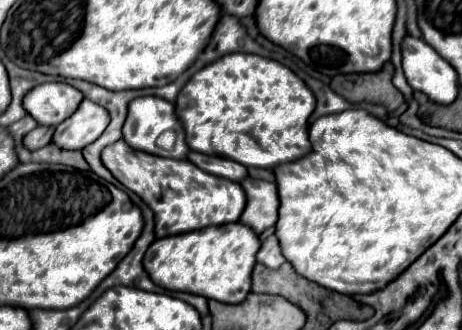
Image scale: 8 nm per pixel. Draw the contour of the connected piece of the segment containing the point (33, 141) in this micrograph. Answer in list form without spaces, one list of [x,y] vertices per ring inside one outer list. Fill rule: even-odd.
[[[40,125],[40,127],[36,127],[36,129],[32,129],[26,137],[24,137],[24,145],[28,147],[28,149],[40,149],[40,147],[44,147],[44,145],[48,145],[50,141],[52,141],[52,135],[54,135],[54,127],[44,127],[44,125]]]

